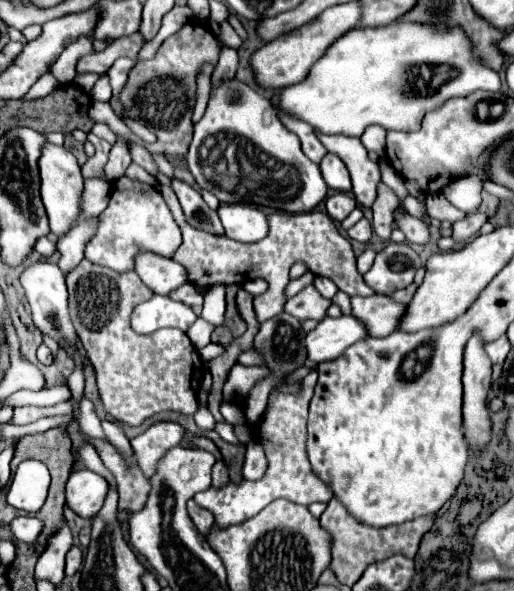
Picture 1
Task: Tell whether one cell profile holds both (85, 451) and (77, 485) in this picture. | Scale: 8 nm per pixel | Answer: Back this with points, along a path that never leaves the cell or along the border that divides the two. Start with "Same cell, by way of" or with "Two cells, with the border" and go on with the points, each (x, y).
Two cells, with the border (86, 468), (93, 471), (97, 471), (97, 473), (100, 476), (103, 476), (109, 482), (110, 486)

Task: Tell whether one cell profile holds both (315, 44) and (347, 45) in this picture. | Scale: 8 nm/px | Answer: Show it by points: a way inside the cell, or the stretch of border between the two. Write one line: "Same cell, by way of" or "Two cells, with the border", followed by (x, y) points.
Two cells, with the border (311, 72), (312, 66), (315, 66), (318, 60), (321, 60), (326, 55), (329, 45), (332, 45), (338, 38), (344, 36), (346, 32), (359, 26)

